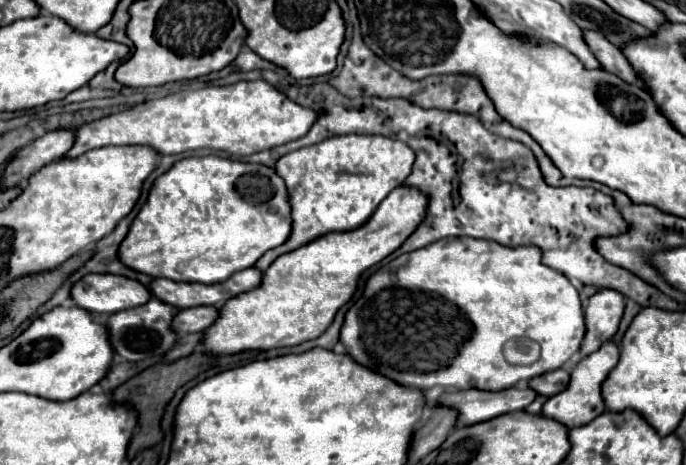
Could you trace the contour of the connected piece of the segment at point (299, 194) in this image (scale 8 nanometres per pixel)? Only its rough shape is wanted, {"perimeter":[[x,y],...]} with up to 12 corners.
{"perimeter":[[337,135],[283,155],[289,239],[255,267],[363,225],[405,183],[413,149]]}

